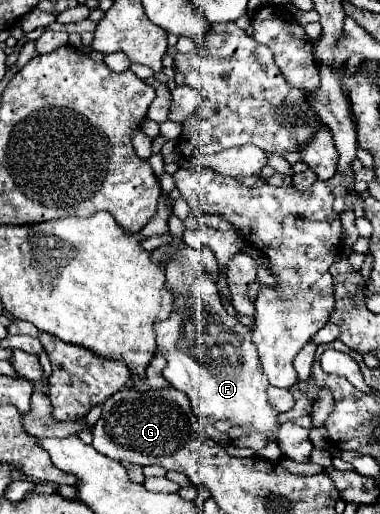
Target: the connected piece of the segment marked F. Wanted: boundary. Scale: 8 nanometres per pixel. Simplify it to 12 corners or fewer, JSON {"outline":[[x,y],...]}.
{"outline":[[165,244],[163,378],[193,412],[277,438],[251,328],[201,254]]}

